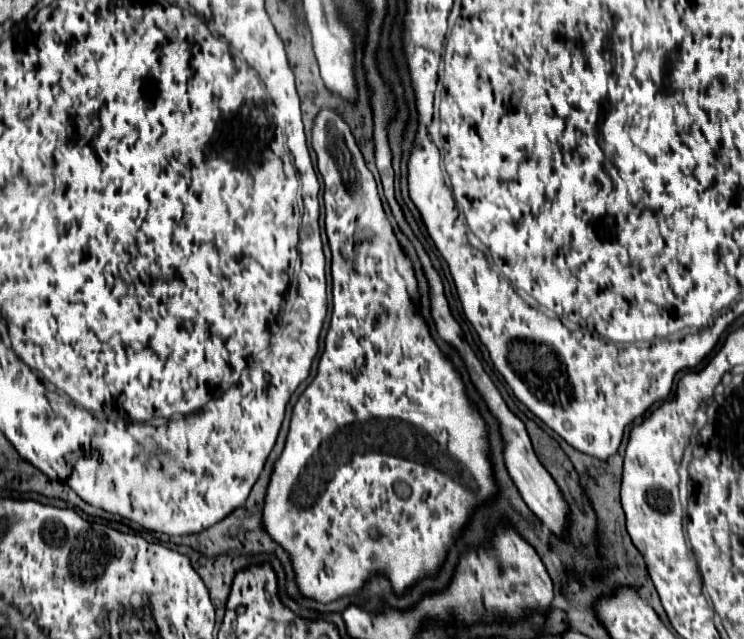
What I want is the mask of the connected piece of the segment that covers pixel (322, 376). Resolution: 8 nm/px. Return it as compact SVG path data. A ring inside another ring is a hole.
M322 108L312 126L312 148L318 156L318 170L324 180L324 204L326 204L326 234L332 250L332 318L330 328L324 340L324 352L318 362L318 376L310 382L310 386L300 394L290 422L290 432L286 440L286 448L276 462L274 476L270 478L268 502L264 506L264 528L292 558L292 566L296 570L296 582L304 596L312 596L320 602L332 602L342 596L350 596L362 588L362 584L376 572L384 570L392 582L392 590L402 594L410 584L418 582L424 576L438 572L444 562L446 550L452 544L452 536L460 530L476 504L482 504L488 496L496 492L496 482L492 476L490 460L488 460L488 440L486 426L466 396L462 378L454 370L454 366L442 356L436 342L430 338L426 322L416 312L418 286L414 278L414 270L410 260L404 256L396 236L392 234L392 226L382 208L374 176L364 164L364 158L356 146L356 140L344 122L344 118L330 110Z

